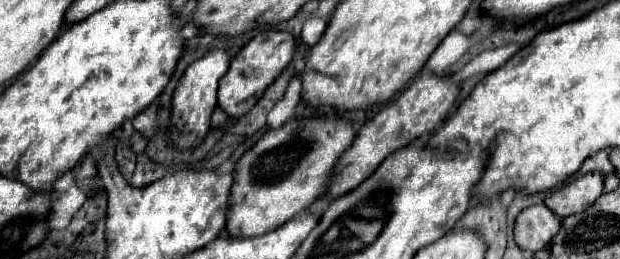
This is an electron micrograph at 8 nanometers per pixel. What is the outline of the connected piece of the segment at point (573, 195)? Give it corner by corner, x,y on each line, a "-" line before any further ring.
598,171
586,173
578,179
574,179
572,183
564,185
562,189
552,191
546,197
546,205
560,217
568,217
568,215
576,215
582,213
584,209
588,209
604,191
604,177

